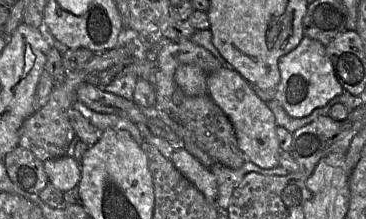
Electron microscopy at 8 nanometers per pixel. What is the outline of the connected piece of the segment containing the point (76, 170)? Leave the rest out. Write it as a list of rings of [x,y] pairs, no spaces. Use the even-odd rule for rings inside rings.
[[[67,155],[43,162],[48,181],[62,192],[77,186],[81,178],[81,167],[74,157]]]

